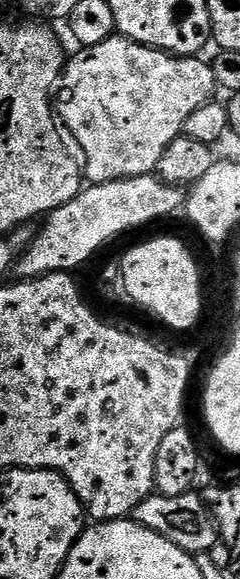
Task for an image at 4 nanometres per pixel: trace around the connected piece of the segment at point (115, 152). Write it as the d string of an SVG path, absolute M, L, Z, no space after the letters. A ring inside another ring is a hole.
M114 35L95 47L81 47L76 51L78 53L65 62L65 72L55 93L55 113L67 133L69 128L68 136L77 140L84 176L95 185L150 176L159 159L163 159L163 151L167 151L176 137L182 136L187 119L191 119L199 107L214 100L216 93L213 92L219 89L208 60L201 61L200 56L177 57L174 53L135 43L130 37Z

